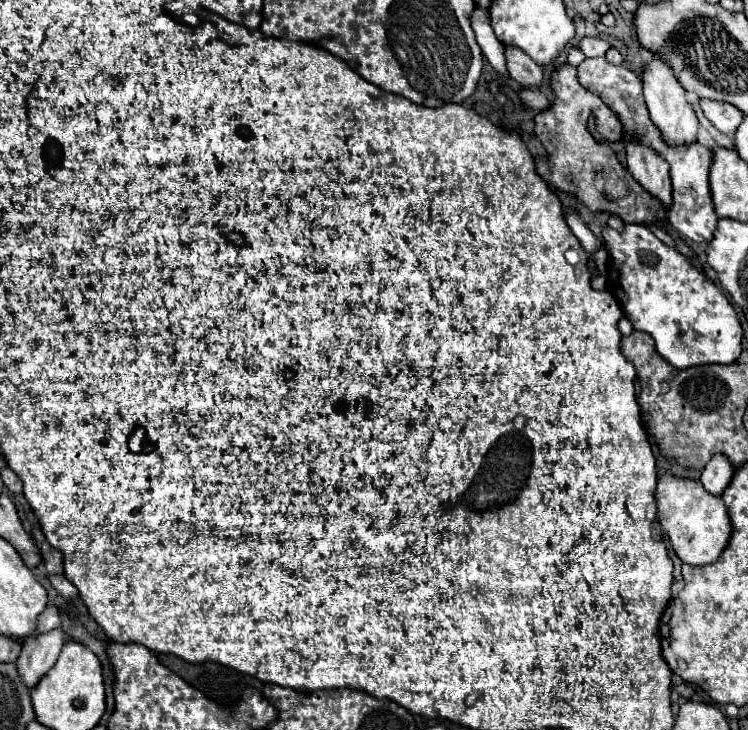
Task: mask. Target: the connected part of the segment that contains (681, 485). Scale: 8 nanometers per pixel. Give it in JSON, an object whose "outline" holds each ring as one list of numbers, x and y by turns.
{"outline":[[663,474,655,488,657,500,657,522,669,536,669,542,677,558,685,564,705,566,715,562,731,540,731,520,721,496,709,494,699,478,681,478,673,474]]}

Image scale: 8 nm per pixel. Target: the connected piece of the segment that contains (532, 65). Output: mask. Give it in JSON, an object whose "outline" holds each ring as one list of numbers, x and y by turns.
{"outline":[[505,46,505,60,507,60,507,72,517,84,533,88,543,80,541,66,533,58,529,58,521,48]]}

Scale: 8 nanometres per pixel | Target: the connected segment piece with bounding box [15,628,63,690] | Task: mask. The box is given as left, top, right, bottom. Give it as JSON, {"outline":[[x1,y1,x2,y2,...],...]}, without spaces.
{"outline":[[59,628,45,634,37,634,35,638,27,640,27,644,23,644,15,666,27,690,33,690,41,676,47,674,47,670,55,664,61,648,63,632]]}

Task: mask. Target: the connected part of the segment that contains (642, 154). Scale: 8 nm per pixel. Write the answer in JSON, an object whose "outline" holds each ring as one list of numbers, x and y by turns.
{"outline":[[627,144,627,170,631,176,655,198,663,202,665,208,671,208,671,178,669,178,669,164,659,158,653,148]]}

